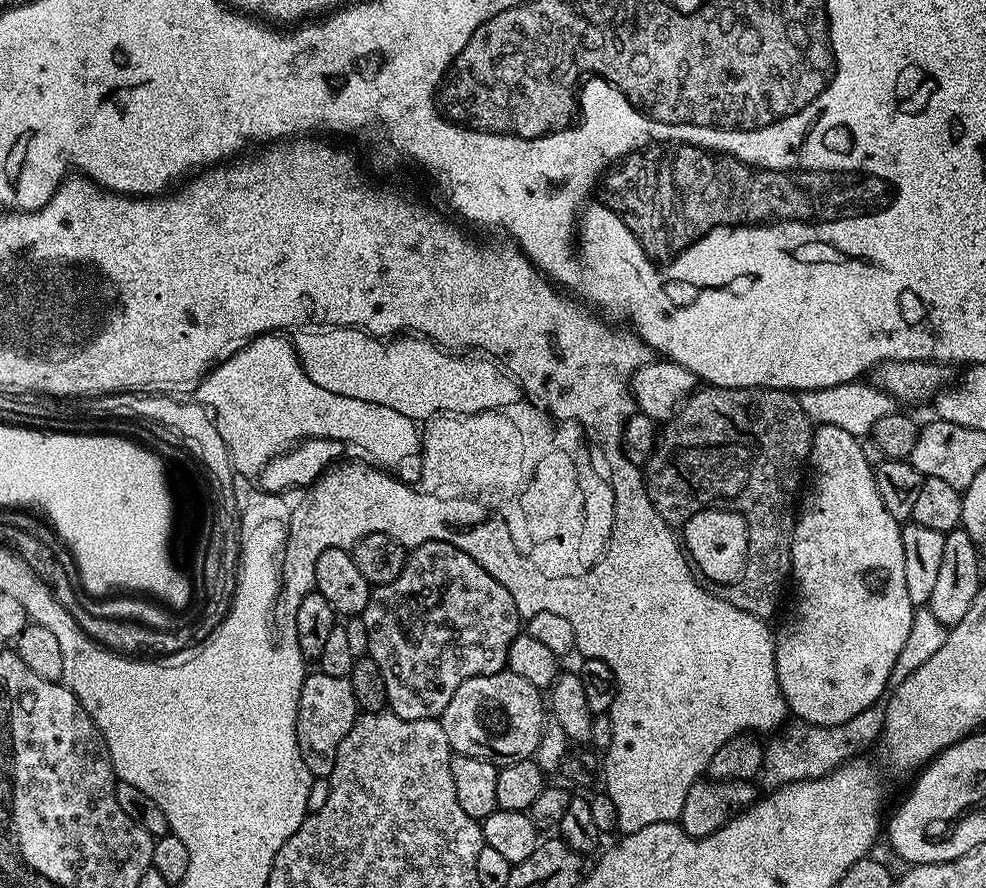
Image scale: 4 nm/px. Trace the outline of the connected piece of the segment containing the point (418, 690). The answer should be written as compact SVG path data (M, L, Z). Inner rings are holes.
M431 540L411 549L407 553L402 566L402 574L398 574L398 578L394 578L394 582L378 584L375 587L369 584L366 578L362 578L358 566L354 566L354 558L349 549L331 548L330 550L322 550L322 554L318 554L315 591L320 592L322 598L326 598L326 602L330 602L330 606L341 617L356 618L362 614L366 634L368 635L367 655L371 656L381 668L382 678L385 679L387 707L398 718L406 718L407 720L435 720L444 713L450 698L454 698L454 690L458 690L458 686L462 686L462 682L466 682L475 676L489 676L495 672L505 671L510 642L514 642L514 638L521 635L522 632L522 617L518 614L518 606L514 606L514 598L510 598L510 590L506 590L506 586L502 586L502 582L498 582L470 554L466 554L460 544L451 544L441 540Z

